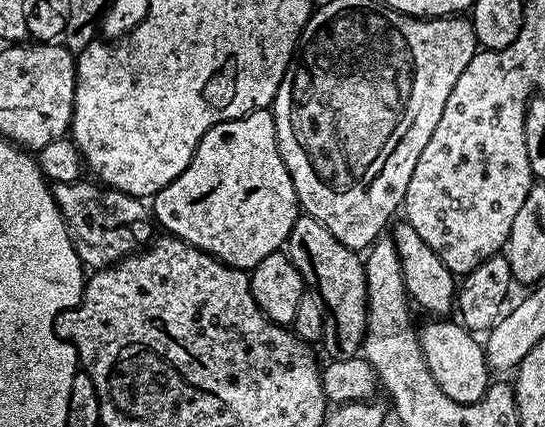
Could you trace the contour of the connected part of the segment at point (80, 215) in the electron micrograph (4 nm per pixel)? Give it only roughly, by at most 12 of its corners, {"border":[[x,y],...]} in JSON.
{"border":[[91,179],[51,194],[80,261],[105,269],[152,240],[138,197]]}

